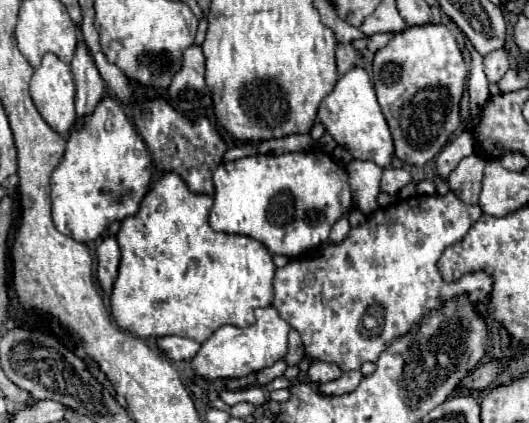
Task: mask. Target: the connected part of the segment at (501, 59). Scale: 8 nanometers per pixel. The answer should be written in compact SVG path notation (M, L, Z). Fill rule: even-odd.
M506 49L492 51L484 57L484 73L488 77L488 83L498 83L508 71L508 67L510 67L510 55Z

